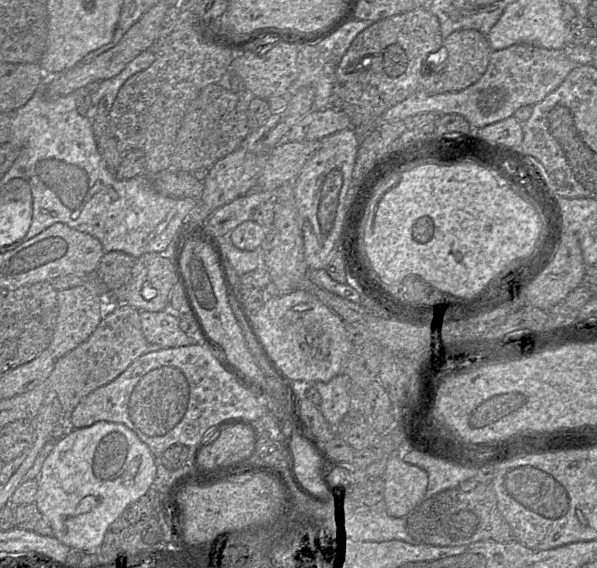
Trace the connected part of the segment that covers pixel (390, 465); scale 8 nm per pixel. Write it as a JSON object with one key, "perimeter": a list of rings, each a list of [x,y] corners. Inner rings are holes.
{"perimeter":[[[402,453],[391,454],[382,476],[385,483],[384,506],[391,517],[406,517],[423,501],[428,474],[402,459]]]}

